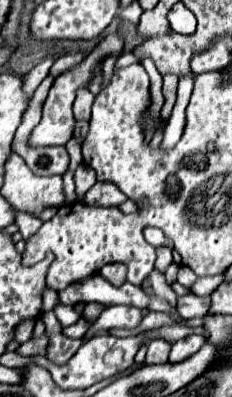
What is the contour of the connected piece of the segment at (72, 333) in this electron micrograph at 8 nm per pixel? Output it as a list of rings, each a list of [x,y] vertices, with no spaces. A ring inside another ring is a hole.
[[[84,314],[80,316],[80,320],[76,322],[76,324],[72,324],[72,326],[68,326],[68,328],[64,328],[64,334],[66,336],[70,336],[70,338],[82,338],[84,334],[86,334],[86,330],[88,330],[88,326],[90,326],[90,322],[84,318]]]

